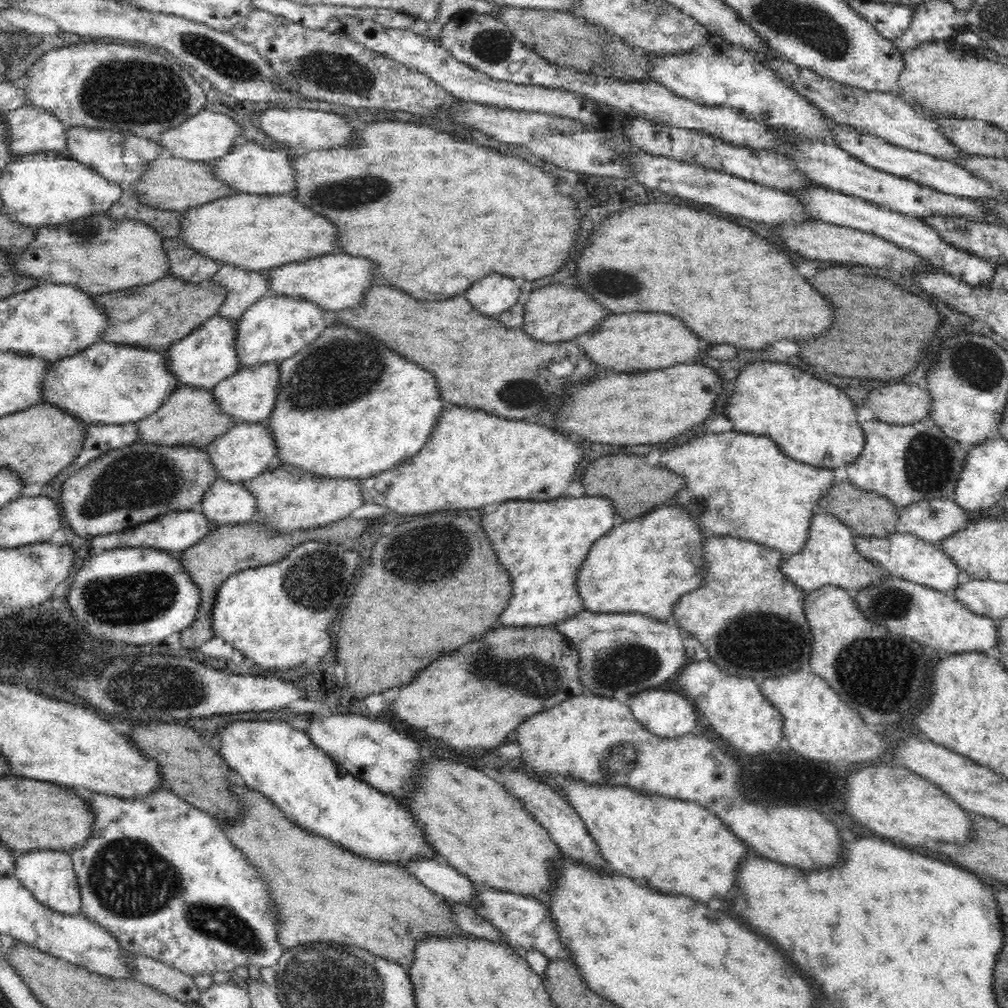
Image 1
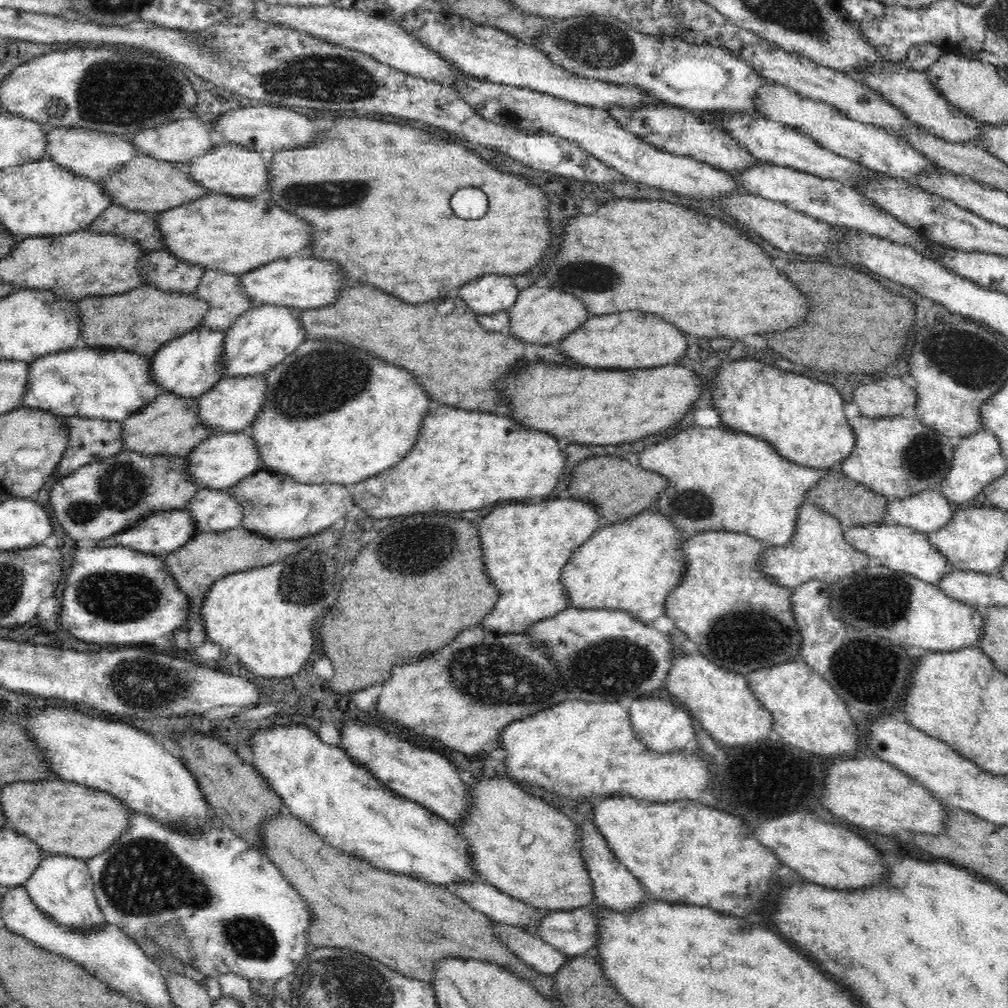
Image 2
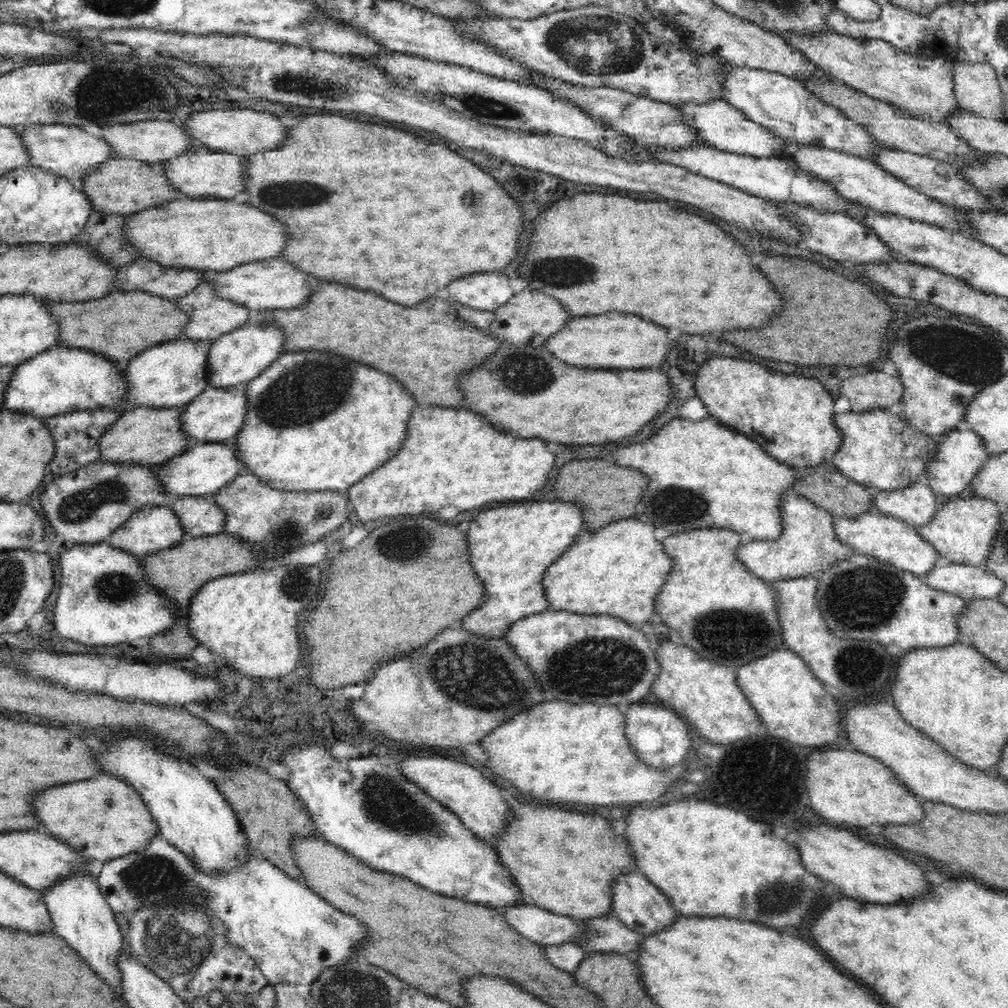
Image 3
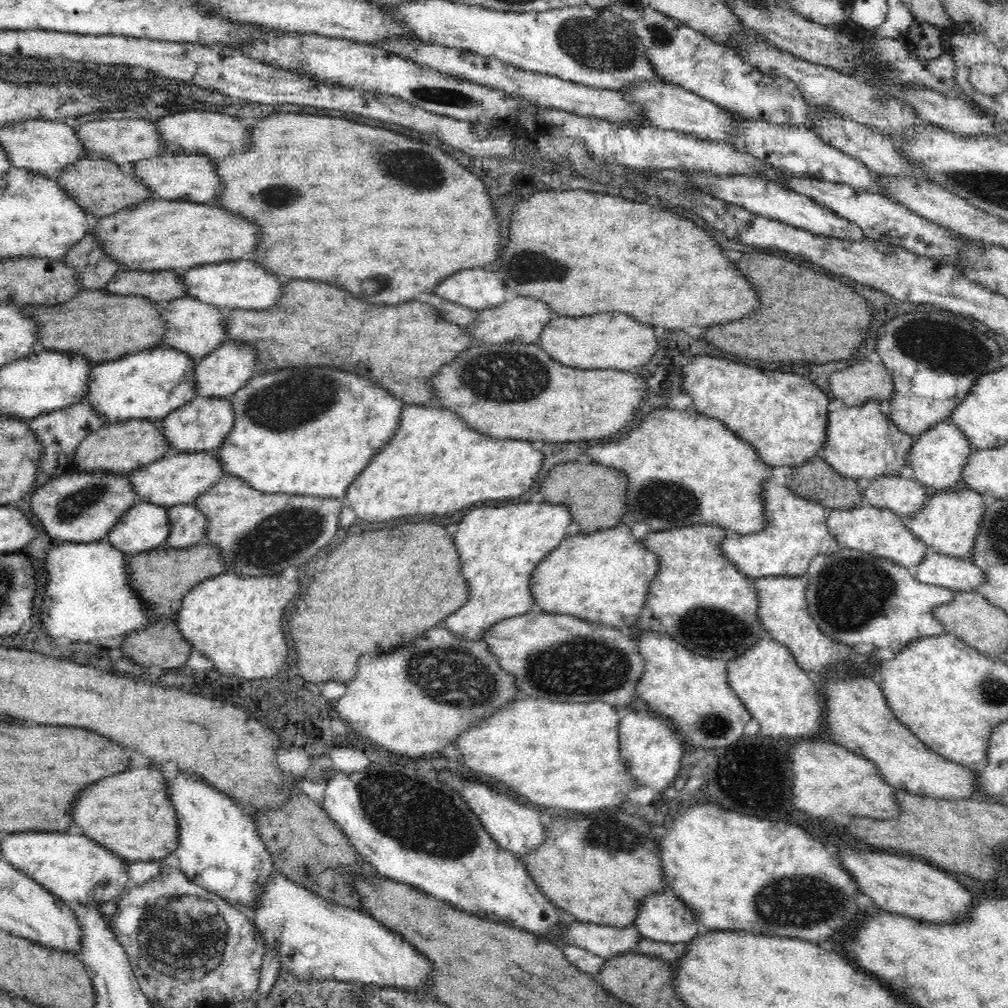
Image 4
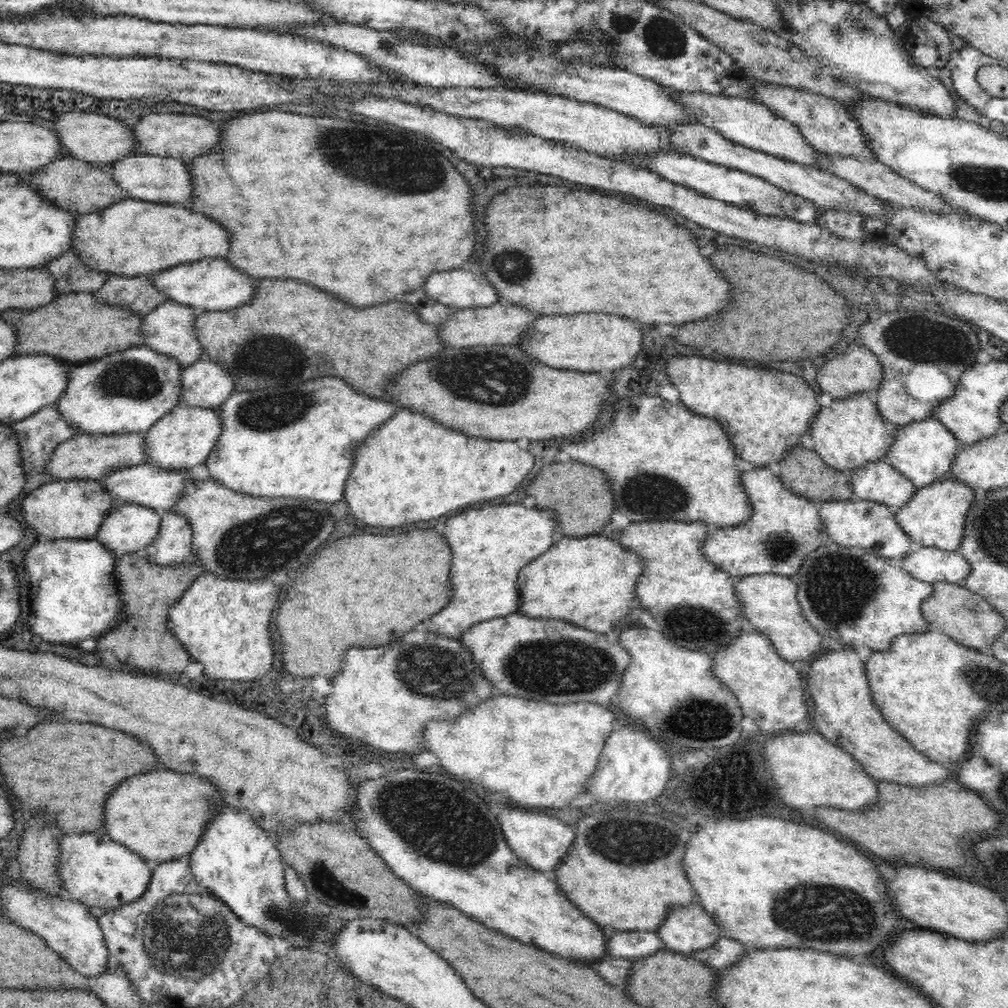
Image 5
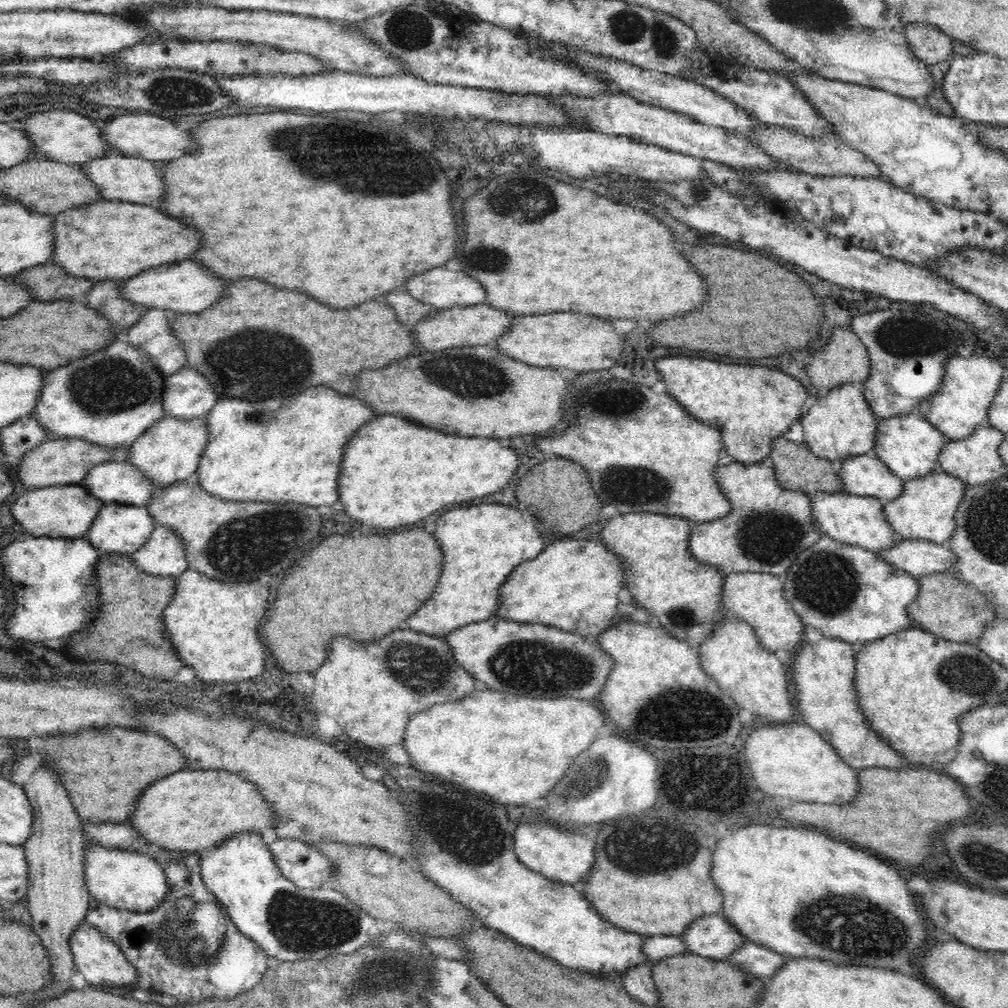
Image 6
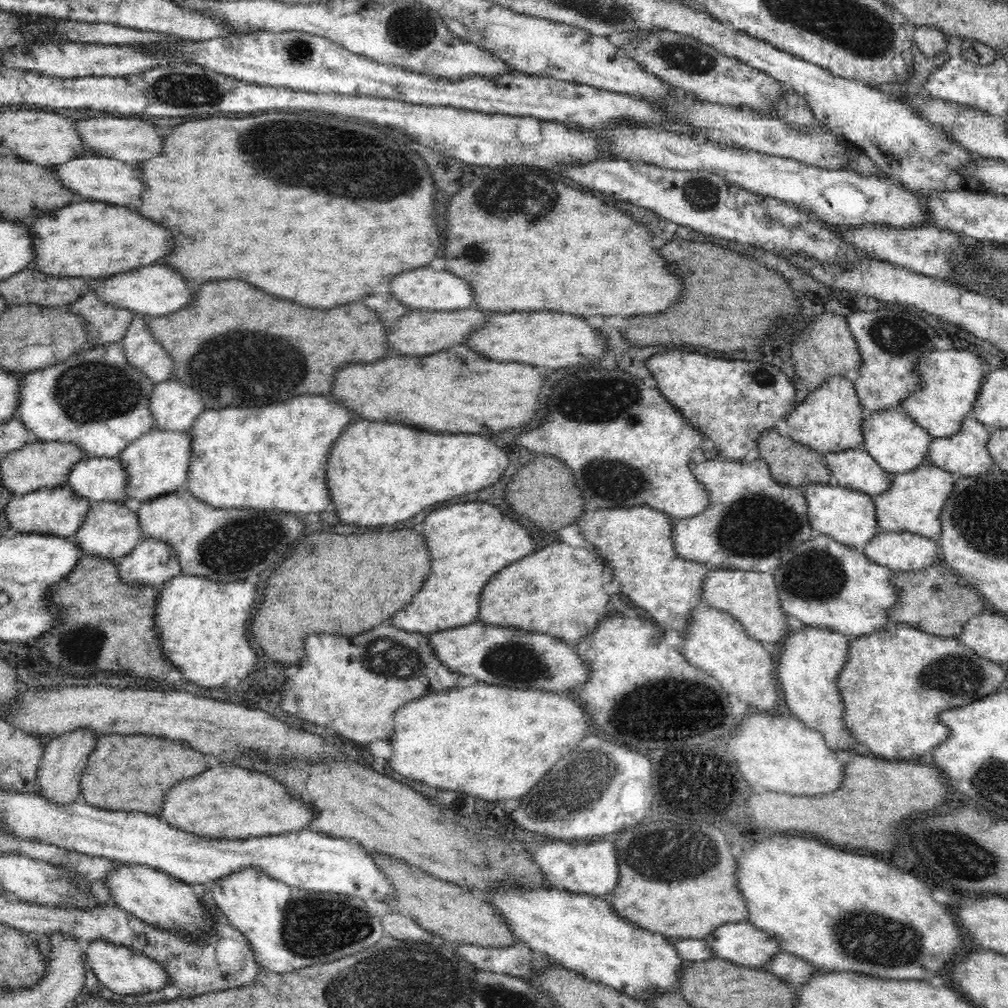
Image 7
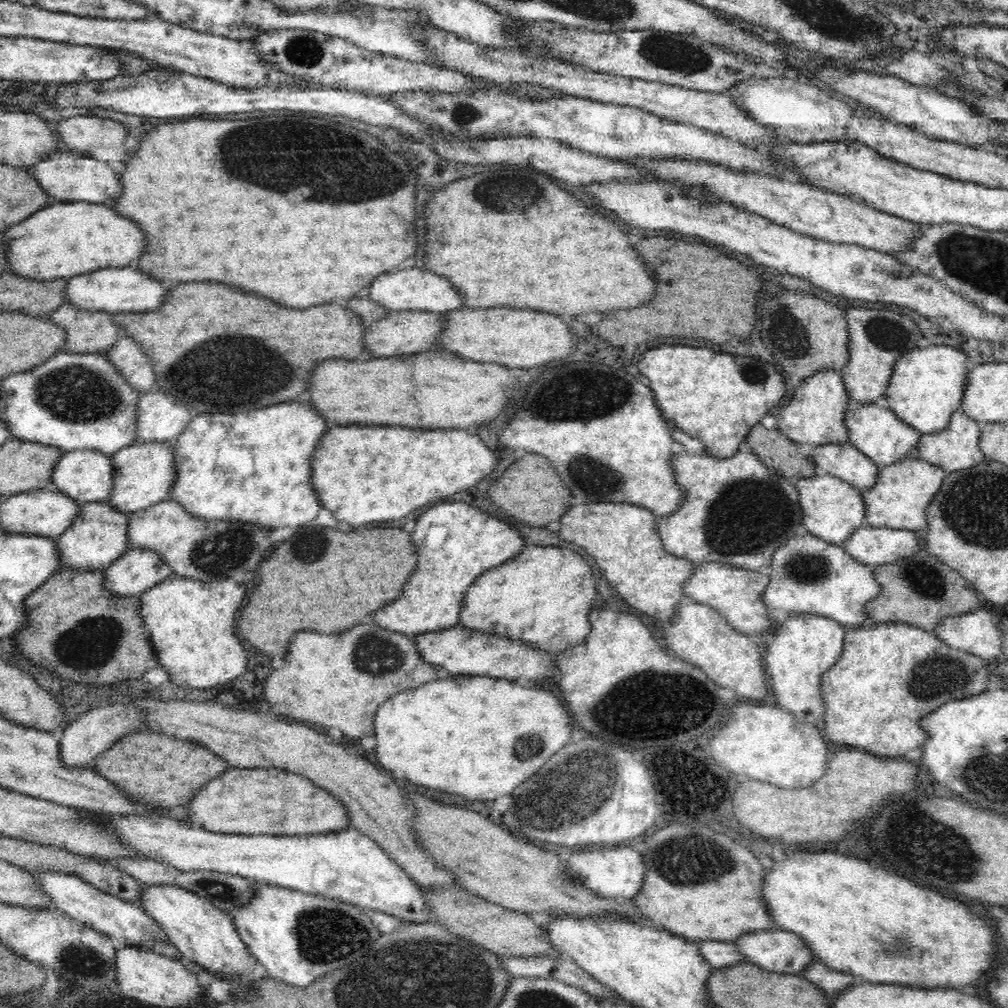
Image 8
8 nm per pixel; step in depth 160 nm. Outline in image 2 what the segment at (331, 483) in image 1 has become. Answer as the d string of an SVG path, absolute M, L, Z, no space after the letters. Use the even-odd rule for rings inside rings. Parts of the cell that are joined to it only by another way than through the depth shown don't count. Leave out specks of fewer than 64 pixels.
M261 468L228 490L244 507L241 526L268 539L296 539L316 534L340 521L354 508L351 487L342 484L304 484L290 475Z

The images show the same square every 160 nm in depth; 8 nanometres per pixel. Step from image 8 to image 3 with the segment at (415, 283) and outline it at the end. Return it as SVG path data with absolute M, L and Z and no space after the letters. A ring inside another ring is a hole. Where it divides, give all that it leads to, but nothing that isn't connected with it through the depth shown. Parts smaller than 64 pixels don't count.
M482 272L464 276L448 286L454 300L476 310L495 311L506 304L514 292L508 282L508 276L502 272Z

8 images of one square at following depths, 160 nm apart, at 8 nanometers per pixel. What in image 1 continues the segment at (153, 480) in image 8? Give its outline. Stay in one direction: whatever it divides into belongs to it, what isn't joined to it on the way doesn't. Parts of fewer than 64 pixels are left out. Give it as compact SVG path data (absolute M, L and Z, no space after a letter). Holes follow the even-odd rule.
M268 362L254 366L240 366L238 372L220 381L214 388L216 402L231 416L233 424L267 422L276 406L280 388L280 363Z

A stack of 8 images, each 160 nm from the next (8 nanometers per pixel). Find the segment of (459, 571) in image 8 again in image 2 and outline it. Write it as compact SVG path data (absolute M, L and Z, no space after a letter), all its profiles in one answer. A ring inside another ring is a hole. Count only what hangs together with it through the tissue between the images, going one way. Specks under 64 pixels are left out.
M548 500L540 504L506 504L492 510L480 524L480 540L484 548L484 564L490 580L500 590L496 610L484 620L484 626L492 632L524 632L540 620L552 618L570 606L568 594L560 582L562 570L568 564L574 550L578 550L596 530L598 514L582 500Z

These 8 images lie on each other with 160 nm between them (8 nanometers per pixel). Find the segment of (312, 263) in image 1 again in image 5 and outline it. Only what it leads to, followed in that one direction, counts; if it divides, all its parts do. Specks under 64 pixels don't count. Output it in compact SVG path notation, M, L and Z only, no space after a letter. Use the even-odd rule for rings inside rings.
M208 258L190 264L180 264L153 276L156 289L168 299L191 306L198 313L227 311L248 304L256 294L256 280L244 276L224 258Z

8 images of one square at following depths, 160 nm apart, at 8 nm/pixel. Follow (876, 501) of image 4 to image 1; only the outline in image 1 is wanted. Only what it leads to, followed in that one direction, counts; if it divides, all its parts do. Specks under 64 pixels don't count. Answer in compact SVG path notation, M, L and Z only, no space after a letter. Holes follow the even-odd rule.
M954 498L920 501L899 511L897 532L913 535L930 544L940 546L943 540L964 530L974 516L965 511Z

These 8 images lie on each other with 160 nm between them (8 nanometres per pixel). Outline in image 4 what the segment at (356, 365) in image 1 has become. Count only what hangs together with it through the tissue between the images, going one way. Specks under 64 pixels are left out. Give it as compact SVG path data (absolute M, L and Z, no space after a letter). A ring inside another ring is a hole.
M304 366L304 368L284 368L284 370L276 370L276 372L256 372L252 375L252 378L248 380L243 388L240 388L238 392L231 399L233 402L235 412L235 423L232 430L229 432L226 440L219 450L216 450L219 455L219 460L223 465L223 470L227 474L236 475L240 479L246 481L252 488L257 491L285 495L306 495L306 496L327 496L328 498L342 498L346 496L348 486L352 484L352 480L368 466L368 462L382 450L382 446L388 444L388 440L396 434L398 426L400 426L400 416L402 416L402 402L398 398L394 398L390 392L386 392L384 388L376 388L376 384L366 378L366 376L356 376L352 372L346 372L346 370L338 370L338 368L330 368L330 366L324 366L324 368L316 368L316 366ZM266 416L270 418L276 418L274 422L278 426L286 424L286 428L264 428L266 426Z

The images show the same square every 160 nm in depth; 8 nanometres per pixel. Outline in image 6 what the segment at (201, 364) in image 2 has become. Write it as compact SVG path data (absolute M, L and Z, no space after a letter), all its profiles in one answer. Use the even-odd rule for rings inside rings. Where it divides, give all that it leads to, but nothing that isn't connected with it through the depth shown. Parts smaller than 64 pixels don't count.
M116 340L104 350L53 369L43 381L44 390L32 413L53 438L84 439L104 448L131 447L140 435L166 416L162 403L165 377L145 350L125 340Z

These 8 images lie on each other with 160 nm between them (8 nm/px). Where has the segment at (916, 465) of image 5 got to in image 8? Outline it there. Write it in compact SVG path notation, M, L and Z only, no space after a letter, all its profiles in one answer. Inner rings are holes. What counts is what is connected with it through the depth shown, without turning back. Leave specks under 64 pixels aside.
M884 401L867 404L857 409L848 407L845 421L849 441L860 452L869 456L879 469L908 457L908 454L917 448L922 435L921 432L906 424Z

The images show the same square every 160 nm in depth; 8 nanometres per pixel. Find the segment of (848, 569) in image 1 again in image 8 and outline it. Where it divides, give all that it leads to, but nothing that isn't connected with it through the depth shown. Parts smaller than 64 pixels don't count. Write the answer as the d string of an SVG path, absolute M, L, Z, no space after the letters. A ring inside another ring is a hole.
M680 451L679 453L674 454L671 458L671 463L675 468L676 480L681 488L683 488L685 499L683 505L680 506L676 512L673 512L665 519L657 518L657 531L664 543L665 549L675 557L690 560L694 566L700 566L704 563L722 563L732 565L733 567L748 569L749 571L768 571L771 560L778 548L784 545L786 540L798 537L803 533L803 512L802 507L800 506L796 482L784 479L784 477L780 476L778 473L771 471L754 453L746 454L738 451L734 456L720 458L710 454L698 456Z

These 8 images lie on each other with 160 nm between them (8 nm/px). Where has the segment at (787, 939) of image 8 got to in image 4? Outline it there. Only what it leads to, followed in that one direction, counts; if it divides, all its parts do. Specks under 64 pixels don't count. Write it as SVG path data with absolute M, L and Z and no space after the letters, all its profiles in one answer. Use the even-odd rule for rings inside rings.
M670 889L654 892L636 904L634 924L641 936L658 942L682 943L699 934L698 921L680 895Z

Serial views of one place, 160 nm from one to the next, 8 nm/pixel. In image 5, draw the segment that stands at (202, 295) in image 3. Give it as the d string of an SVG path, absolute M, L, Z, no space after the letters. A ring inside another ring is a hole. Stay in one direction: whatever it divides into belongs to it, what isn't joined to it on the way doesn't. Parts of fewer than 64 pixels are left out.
M168 299L144 317L145 344L156 352L173 356L183 368L190 366L205 356L203 344L195 333L196 320L198 312L191 306Z

